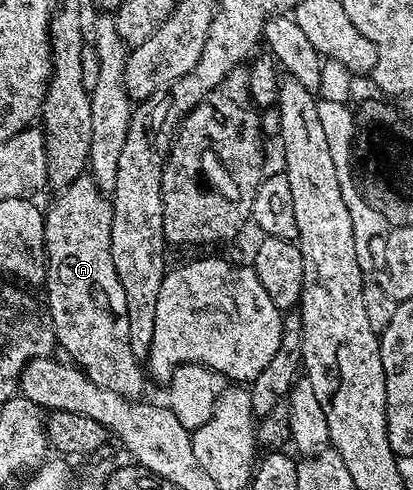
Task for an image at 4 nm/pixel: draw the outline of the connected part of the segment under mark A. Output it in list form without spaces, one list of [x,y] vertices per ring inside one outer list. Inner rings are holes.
[[[83,177],[72,185],[61,188],[58,195],[44,211],[44,245],[46,246],[46,278],[44,302],[50,312],[57,346],[67,351],[69,362],[104,389],[120,393],[120,397],[137,400],[142,391],[144,367],[132,353],[128,341],[128,301],[124,301],[124,285],[116,277],[116,265],[112,265],[112,213],[111,200],[94,184],[93,179]]]

